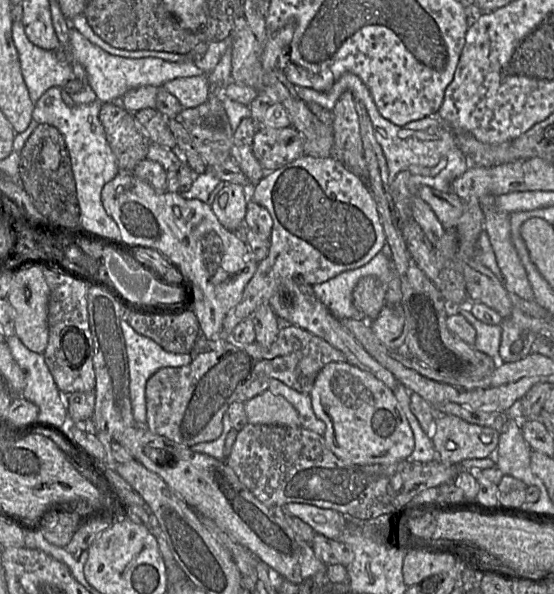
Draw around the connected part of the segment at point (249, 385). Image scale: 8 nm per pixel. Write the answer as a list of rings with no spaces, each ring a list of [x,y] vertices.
[[[283,324],[276,340],[268,347],[257,342],[251,344],[220,342],[213,349],[194,354],[190,364],[161,368],[147,380],[146,427],[158,435],[187,447],[216,440],[222,435],[222,419],[233,402],[245,403],[267,391],[271,379],[279,380],[300,393],[309,394],[318,373],[325,365],[332,362],[346,362],[346,357],[322,338],[293,324]]]

